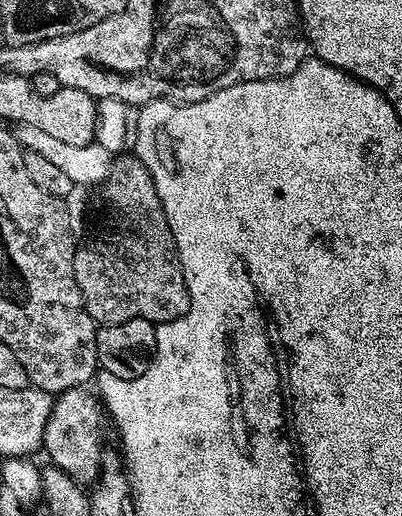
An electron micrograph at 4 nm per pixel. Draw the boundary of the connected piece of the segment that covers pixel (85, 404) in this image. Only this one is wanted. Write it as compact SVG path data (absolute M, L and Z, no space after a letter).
M78 386L72 390L58 395L51 403L49 412L49 424L45 424L43 433L42 453L47 453L50 465L61 468L74 480L80 484L94 483L101 473L103 462L103 418L105 422L105 410L100 399L94 393L90 394L90 389Z

